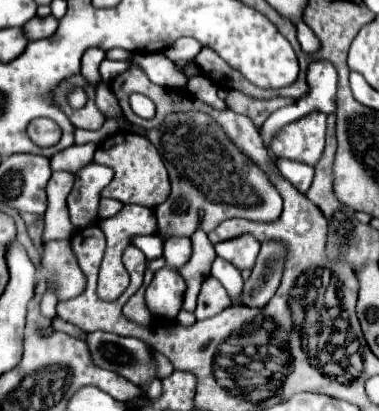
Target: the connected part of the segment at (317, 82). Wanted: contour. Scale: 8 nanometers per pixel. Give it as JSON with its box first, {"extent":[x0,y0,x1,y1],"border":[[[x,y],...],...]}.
{"extent":[262,61,338,145],"border":[[[314,61],[308,67],[308,93],[300,99],[296,99],[292,105],[276,109],[266,123],[262,125],[262,139],[266,145],[270,145],[274,133],[312,113],[312,111],[322,111],[322,113],[334,113],[336,111],[336,83],[338,83],[338,73],[330,61]]]}

